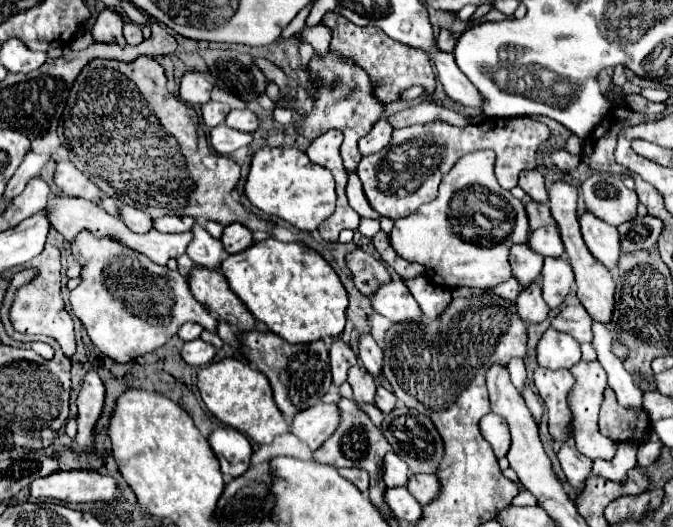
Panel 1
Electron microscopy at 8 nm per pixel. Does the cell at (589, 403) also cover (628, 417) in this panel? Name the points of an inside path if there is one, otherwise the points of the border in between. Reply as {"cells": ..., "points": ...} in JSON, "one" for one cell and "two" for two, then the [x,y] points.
{"cells":"two","points":[[608,387],[604,391],[598,427],[599,432],[603,436],[619,444]]}

